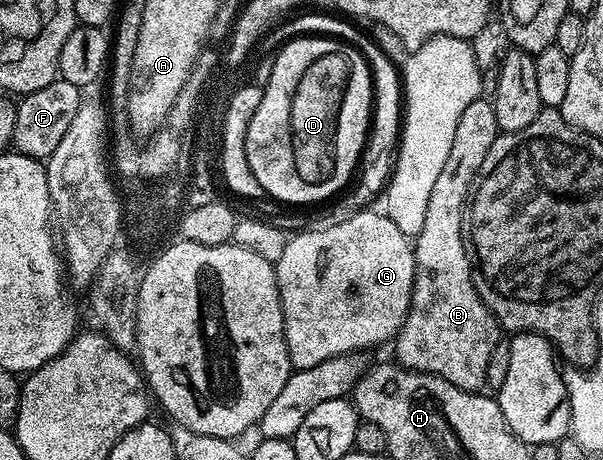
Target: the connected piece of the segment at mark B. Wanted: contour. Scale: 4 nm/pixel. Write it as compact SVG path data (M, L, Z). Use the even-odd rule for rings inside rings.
M491 99L475 100L462 110L450 154L446 154L446 162L430 190L430 202L426 202L426 222L422 222L422 230L414 237L416 273L412 301L394 337L395 359L405 369L446 378L446 382L467 392L483 389L492 364L492 351L502 335L496 317L482 302L480 289L472 280L474 264L466 243L465 224L472 184L482 158L486 158L500 133Z

